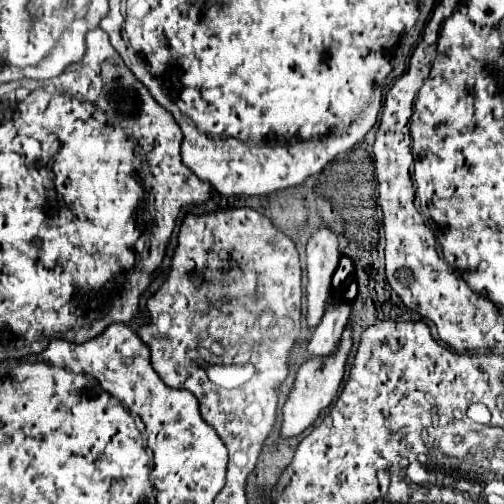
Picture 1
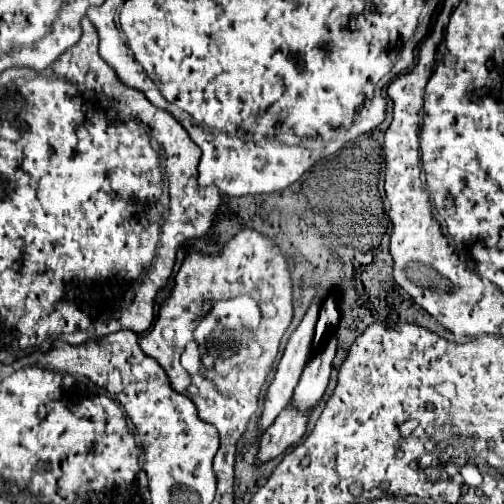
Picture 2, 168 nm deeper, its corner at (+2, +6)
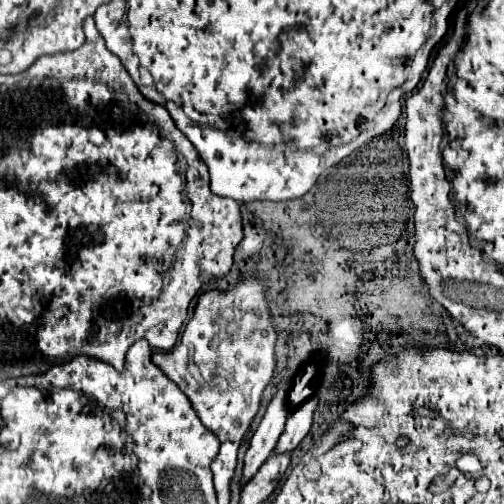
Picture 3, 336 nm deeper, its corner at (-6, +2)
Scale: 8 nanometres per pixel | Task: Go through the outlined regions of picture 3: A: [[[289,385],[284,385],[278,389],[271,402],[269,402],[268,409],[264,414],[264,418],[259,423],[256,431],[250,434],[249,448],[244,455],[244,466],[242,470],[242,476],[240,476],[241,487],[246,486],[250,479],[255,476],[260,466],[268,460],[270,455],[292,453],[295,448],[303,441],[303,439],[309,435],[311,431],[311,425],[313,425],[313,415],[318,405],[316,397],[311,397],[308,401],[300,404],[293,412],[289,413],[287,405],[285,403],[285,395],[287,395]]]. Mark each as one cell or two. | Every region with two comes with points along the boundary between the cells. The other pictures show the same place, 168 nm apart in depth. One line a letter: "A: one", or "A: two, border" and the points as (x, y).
A: two, border (289, 413), (285, 419), (283, 430), (272, 449), (273, 452)

